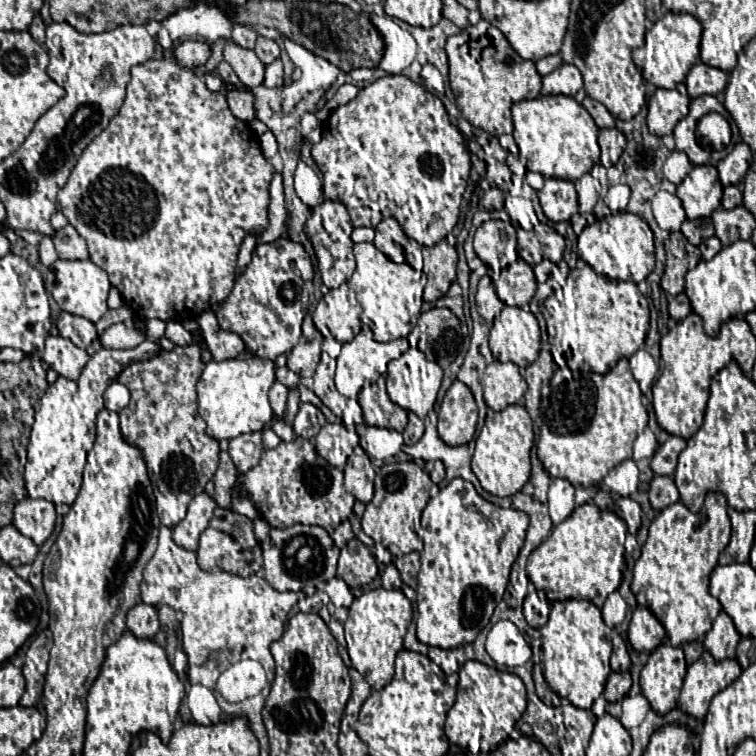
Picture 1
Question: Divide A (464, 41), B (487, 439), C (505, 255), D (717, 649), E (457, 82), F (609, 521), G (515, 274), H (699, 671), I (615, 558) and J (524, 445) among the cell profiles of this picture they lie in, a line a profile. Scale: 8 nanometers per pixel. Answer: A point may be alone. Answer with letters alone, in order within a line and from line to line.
A E
B J
C
D
F I
G
H

